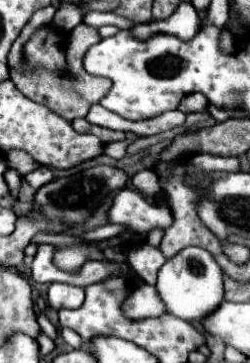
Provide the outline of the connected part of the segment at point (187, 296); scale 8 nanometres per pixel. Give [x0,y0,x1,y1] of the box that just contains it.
[156,247,224,323]

